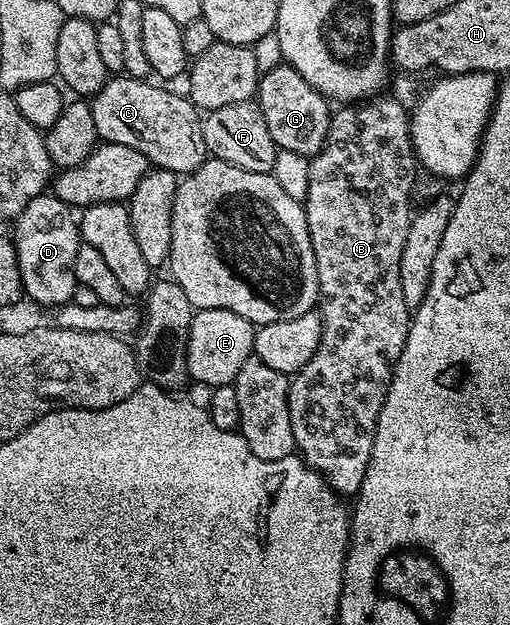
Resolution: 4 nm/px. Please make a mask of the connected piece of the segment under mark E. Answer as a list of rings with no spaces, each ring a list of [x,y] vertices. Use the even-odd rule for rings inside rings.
[[[199,308],[194,313],[190,329],[186,335],[186,361],[188,377],[198,384],[207,384],[207,389],[233,385],[240,366],[244,366],[254,356],[254,334],[256,325],[248,318],[232,310],[219,308]]]

